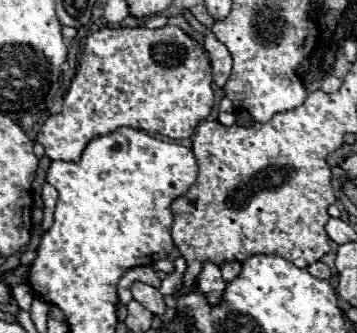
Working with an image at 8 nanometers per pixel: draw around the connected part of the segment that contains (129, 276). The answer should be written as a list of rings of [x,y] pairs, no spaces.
[[[151,266],[131,268],[131,270],[127,270],[123,274],[117,285],[118,300],[122,304],[126,305],[132,300],[129,288],[131,288],[133,282],[145,282],[145,284],[149,284],[153,288],[159,288],[161,286],[161,280],[157,278],[157,274],[155,274],[155,270]]]

